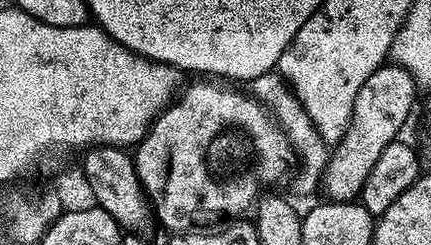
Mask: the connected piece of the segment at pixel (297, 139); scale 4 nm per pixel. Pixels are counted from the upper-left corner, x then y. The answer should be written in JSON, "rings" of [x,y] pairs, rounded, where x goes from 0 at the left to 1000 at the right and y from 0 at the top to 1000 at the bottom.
{"rings":[[[640,286],[610,298],[610,314],[592,314],[575,327],[575,384],[585,388],[617,453],[631,469],[654,543],[671,563],[671,592],[682,620],[698,633],[698,686],[677,718],[680,780],[689,796],[717,796],[726,776],[738,776],[747,714],[754,710],[754,678],[763,665],[766,612],[745,559],[740,535],[717,478],[703,429],[684,396],[684,380],[668,339],[652,318]]]}

